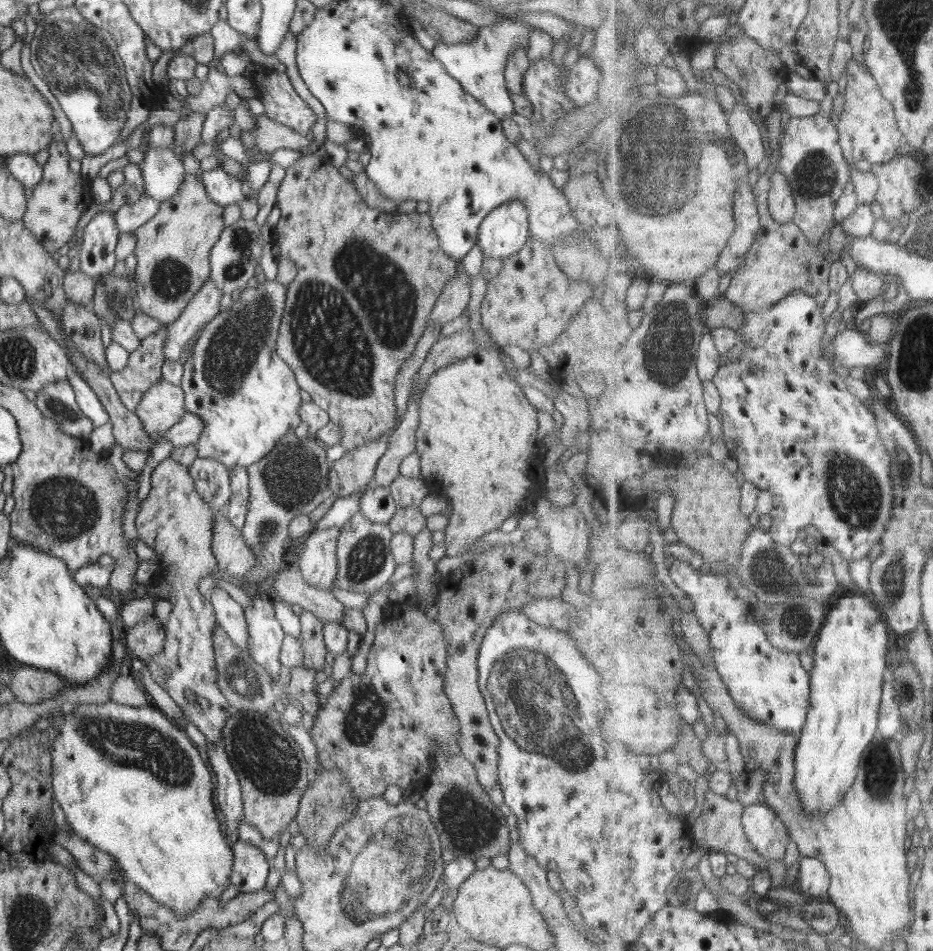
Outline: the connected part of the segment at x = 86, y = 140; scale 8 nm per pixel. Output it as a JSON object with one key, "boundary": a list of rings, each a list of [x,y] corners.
{"boundary":[[[75,6],[56,8],[51,13],[46,14],[44,20],[38,19],[36,22],[36,32],[34,32],[34,38],[30,44],[31,63],[35,68],[36,74],[45,81],[49,86],[52,94],[60,104],[63,112],[70,120],[73,130],[76,132],[77,139],[83,146],[85,154],[88,156],[99,155],[103,153],[107,148],[110,148],[114,142],[116,142],[120,130],[123,129],[124,123],[127,121],[127,112],[131,108],[131,100],[133,92],[129,87],[127,76],[125,73],[125,66],[123,60],[118,56],[117,47],[113,38],[107,34],[104,30],[94,27],[92,23],[87,22],[81,15]]]}

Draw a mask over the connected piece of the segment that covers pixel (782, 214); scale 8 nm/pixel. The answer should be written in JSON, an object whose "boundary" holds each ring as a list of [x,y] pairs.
{"boundary":[[[778,169],[773,175],[773,181],[770,195],[771,211],[780,222],[792,222],[798,214],[798,201],[789,176]]]}

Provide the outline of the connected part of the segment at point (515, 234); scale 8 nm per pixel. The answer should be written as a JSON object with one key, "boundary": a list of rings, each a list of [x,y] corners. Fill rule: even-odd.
{"boundary":[[[514,199],[493,208],[480,223],[477,243],[484,257],[505,259],[527,242],[529,209],[524,201]]]}

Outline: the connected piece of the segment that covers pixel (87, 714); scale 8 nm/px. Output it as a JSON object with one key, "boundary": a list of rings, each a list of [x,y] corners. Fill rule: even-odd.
{"boundary":[[[112,700],[104,704],[75,705],[71,712],[65,712],[60,729],[56,729],[51,755],[51,777],[53,796],[63,808],[67,824],[71,826],[79,838],[83,838],[92,847],[96,847],[118,859],[125,870],[128,880],[135,882],[140,890],[147,892],[156,902],[167,906],[176,916],[192,914],[200,906],[203,898],[218,898],[227,885],[234,866],[234,853],[228,844],[225,833],[220,830],[220,822],[216,816],[216,808],[212,803],[212,774],[200,757],[196,747],[182,728],[156,708],[152,703],[142,707],[118,704]]]}

